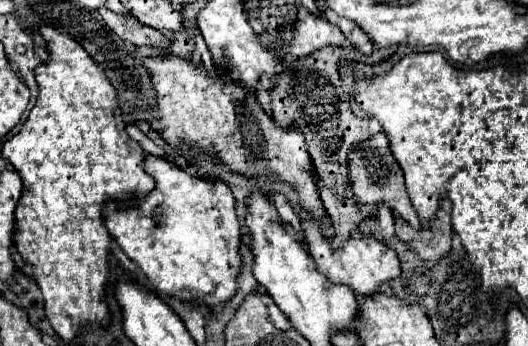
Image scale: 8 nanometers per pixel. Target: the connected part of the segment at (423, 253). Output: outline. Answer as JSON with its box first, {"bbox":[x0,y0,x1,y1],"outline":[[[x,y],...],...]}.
{"bbox":[396,197,452,261],"outline":[[[442,197],[436,211],[434,227],[414,229],[404,219],[396,217],[396,235],[414,251],[422,261],[438,261],[450,251],[452,223],[450,223],[450,199]]]}

